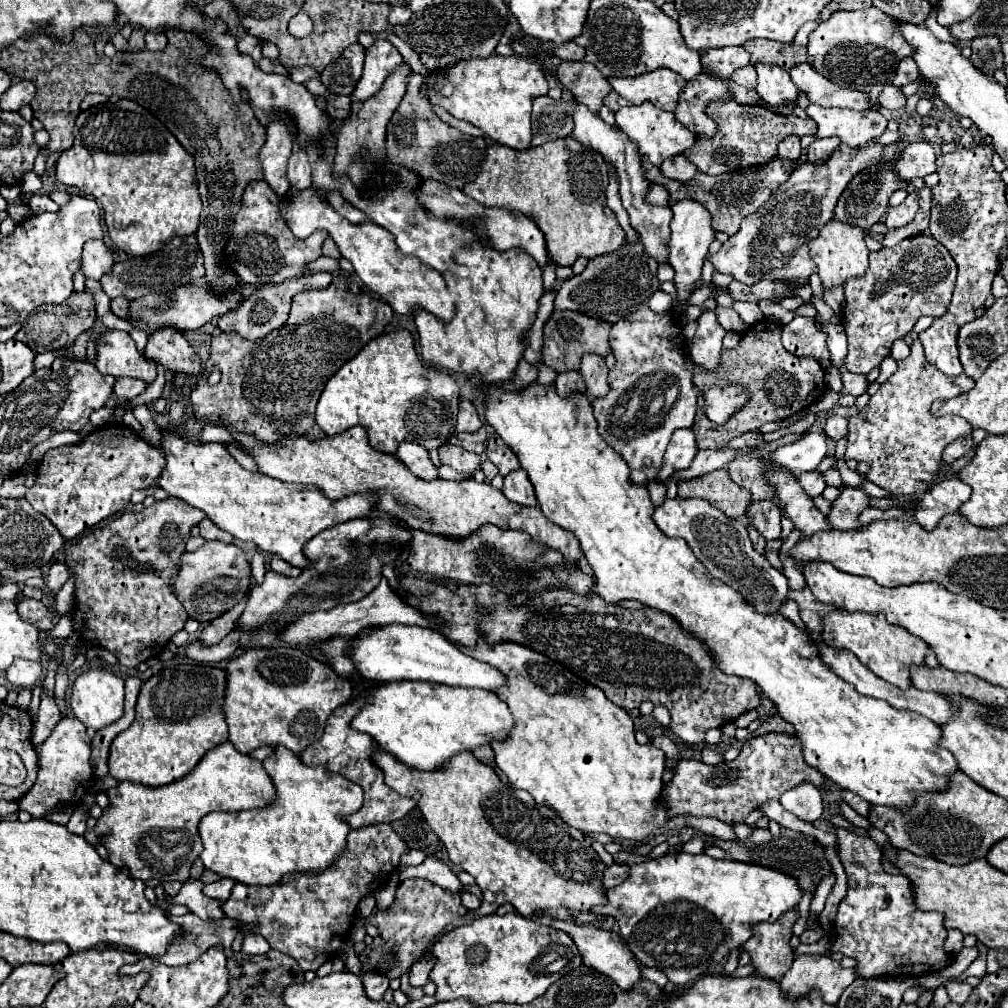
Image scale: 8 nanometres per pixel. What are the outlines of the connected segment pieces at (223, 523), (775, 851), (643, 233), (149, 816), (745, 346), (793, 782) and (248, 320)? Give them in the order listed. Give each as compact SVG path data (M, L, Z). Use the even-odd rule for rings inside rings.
M160 427L160 431L160 449L166 457L166 467L160 473L158 487L162 487L170 497L202 509L220 529L228 531L236 539L250 541L264 553L280 555L294 567L302 569L308 565L302 549L314 535L326 527L372 513L372 495L368 493L356 493L350 495L350 499L332 501L320 495L316 487L294 487L264 473L246 471L222 443L192 443L172 435L164 427Z
M754 827L752 835L748 839L736 839L736 841L724 841L714 837L712 845L724 849L734 861L742 861L742 863L754 863L754 865L762 865L774 871L780 871L792 879L796 879L798 887L802 887L802 891L816 891L816 885L830 875L830 861L824 855L824 847L820 843L814 845L812 837L798 837L798 833L792 831L782 831L782 835L776 839L772 837L772 833L768 829L758 829Z
M578 105L574 111L574 133L572 137L580 143L584 143L586 147L592 147L594 151L600 151L600 155L606 157L608 163L614 163L618 177L620 177L620 197L624 203L624 209L630 215L630 223L632 227L638 231L640 240L644 245L645 251L658 259L660 263L666 263L668 257L668 233L670 233L670 219L672 219L672 209L670 207L658 207L658 205L648 205L644 197L648 192L648 183L644 183L644 177L640 171L640 155L636 151L636 143L632 143L624 131L614 129L610 125L606 125L598 113L588 111L588 107Z
M220 743L220 747L214 747L206 751L206 755L200 759L196 769L190 771L188 777L182 777L176 783L162 785L162 787L144 787L140 783L122 781L116 787L108 789L108 807L102 809L102 815L98 817L98 823L92 831L84 833L84 839L90 845L104 845L110 857L110 863L118 869L128 869L128 873L134 879L148 881L186 881L192 863L202 851L202 841L198 837L198 823L204 815L212 811L242 811L242 809L260 809L266 807L274 799L274 785L264 771L262 763L238 753L232 743Z
M760 321L754 327L746 329L746 333L740 337L740 343L734 349L722 351L722 363L716 371L708 373L702 367L694 369L694 383L698 389L706 391L710 387L724 387L728 381L736 381L744 385L748 391L752 391L752 399L748 405L738 411L726 425L718 427L704 415L704 399L698 399L698 413L696 423L692 427L696 435L698 449L718 449L724 447L734 437L758 431L764 423L792 417L796 411L806 409L814 401L820 399L820 395L826 389L824 383L824 369L814 357L796 357L788 351L784 351L780 343L780 325L772 321Z
M768 733L768 735L754 737L754 739L746 741L740 755L738 755L738 759L730 761L730 763L724 761L724 763L712 767L712 765L706 765L706 763L696 761L696 759L680 757L678 761L666 759L666 769L674 771L674 777L664 785L664 791L660 795L660 803L666 807L668 819L672 819L676 815L716 817L716 819L732 825L732 823L742 823L746 819L746 815L750 811L758 809L766 799L778 799L786 789L792 789L792 787L800 785L802 781L810 781L810 783L818 785L822 793L826 793L822 789L822 775L816 769L812 769L804 763L800 741L796 741L790 735L782 735L782 733Z
M324 273L324 275L312 275L312 277L296 277L296 279L288 279L280 285L264 285L260 289L256 289L248 299L244 299L240 311L234 311L234 313L228 313L228 315L222 315L218 319L218 327L222 331L234 331L238 335L242 335L244 339L260 339L264 337L268 331L280 327L286 323L288 319L288 313L290 313L290 303L292 303L292 297L300 291L306 291L306 289L320 289L320 287L328 287L330 283L330 273Z

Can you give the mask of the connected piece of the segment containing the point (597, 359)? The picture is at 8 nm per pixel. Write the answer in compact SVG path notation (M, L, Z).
M584 353L580 373L586 381L586 395L588 399L604 397L608 393L608 367L600 355Z

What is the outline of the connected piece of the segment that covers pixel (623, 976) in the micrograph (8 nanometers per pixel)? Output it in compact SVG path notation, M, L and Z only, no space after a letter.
M556 921L556 923L550 923L550 927L562 929L564 933L568 933L572 937L572 941L576 943L580 955L582 955L582 963L588 965L588 967L594 967L596 971L614 979L618 983L618 987L628 991L628 989L632 989L636 979L642 977L640 965L636 963L634 955L628 951L628 947L624 945L624 941L620 939L620 935L616 931L604 931L604 929L592 927L592 925L584 927L584 925L576 925L576 923L570 923L570 921Z

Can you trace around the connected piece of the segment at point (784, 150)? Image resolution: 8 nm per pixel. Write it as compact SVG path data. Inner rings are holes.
M784 139L784 143L778 147L778 157L796 161L800 157L800 139Z

